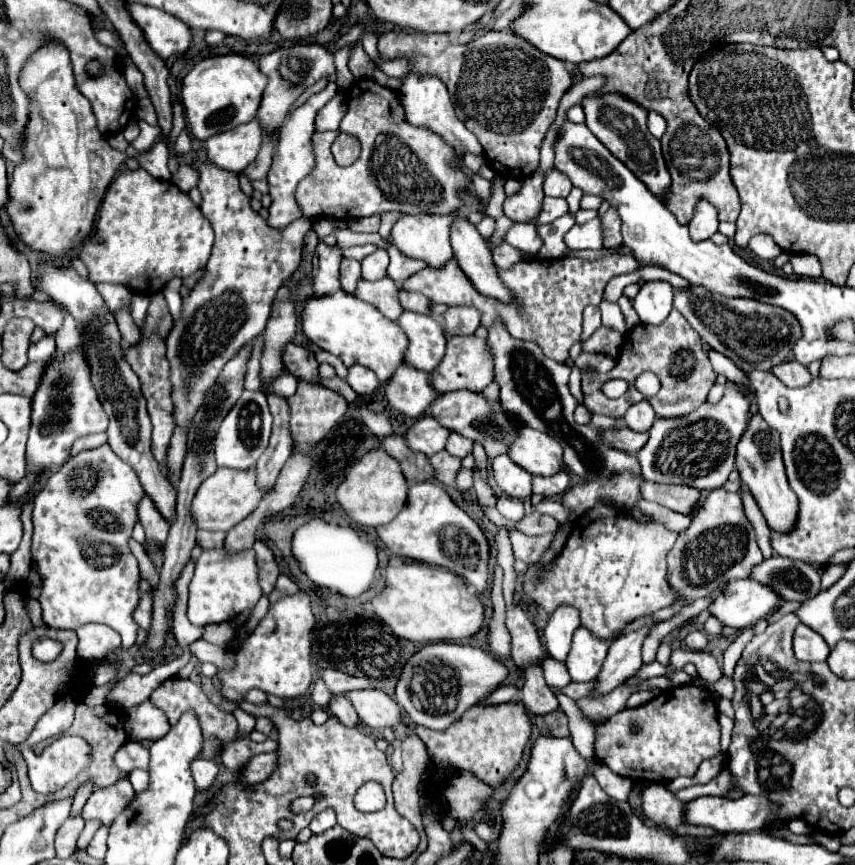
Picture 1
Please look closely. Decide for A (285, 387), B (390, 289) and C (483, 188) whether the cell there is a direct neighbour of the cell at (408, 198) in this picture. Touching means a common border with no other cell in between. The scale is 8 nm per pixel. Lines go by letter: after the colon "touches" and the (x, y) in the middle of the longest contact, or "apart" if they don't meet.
A: apart
B: apart
C: touches (471, 185)

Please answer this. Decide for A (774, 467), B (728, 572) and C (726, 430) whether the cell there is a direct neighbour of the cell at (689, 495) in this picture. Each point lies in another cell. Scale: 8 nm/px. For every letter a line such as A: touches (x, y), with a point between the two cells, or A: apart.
A: apart
B: touches (697, 505)
C: touches (677, 483)

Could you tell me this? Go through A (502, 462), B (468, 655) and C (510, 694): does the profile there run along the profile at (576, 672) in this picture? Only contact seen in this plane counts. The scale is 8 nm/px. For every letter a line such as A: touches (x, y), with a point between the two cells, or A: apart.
A: apart
B: apart
C: apart

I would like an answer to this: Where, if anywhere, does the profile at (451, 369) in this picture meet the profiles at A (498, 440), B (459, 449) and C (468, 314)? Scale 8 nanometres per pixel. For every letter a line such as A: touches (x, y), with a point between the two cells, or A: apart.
A: touches (461, 389)
B: apart
C: touches (461, 335)

